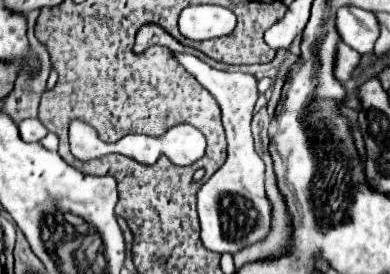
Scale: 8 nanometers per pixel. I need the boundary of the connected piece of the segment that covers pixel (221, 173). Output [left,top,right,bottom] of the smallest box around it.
[174,54,272,254]

